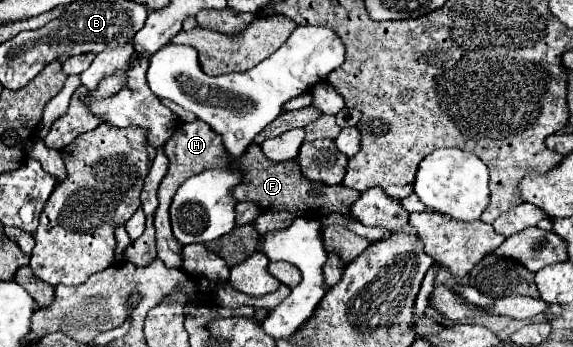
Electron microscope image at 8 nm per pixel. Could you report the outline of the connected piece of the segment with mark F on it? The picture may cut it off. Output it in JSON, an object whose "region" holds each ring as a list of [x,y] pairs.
{"region":[[[253,143],[249,151],[241,157],[241,169],[245,169],[245,183],[235,189],[237,201],[253,201],[259,203],[263,211],[291,211],[297,217],[321,219],[329,213],[349,213],[351,205],[359,199],[359,191],[343,187],[343,185],[325,185],[319,181],[309,181],[301,169],[297,159],[287,159],[281,163],[269,161],[261,147]]]}

